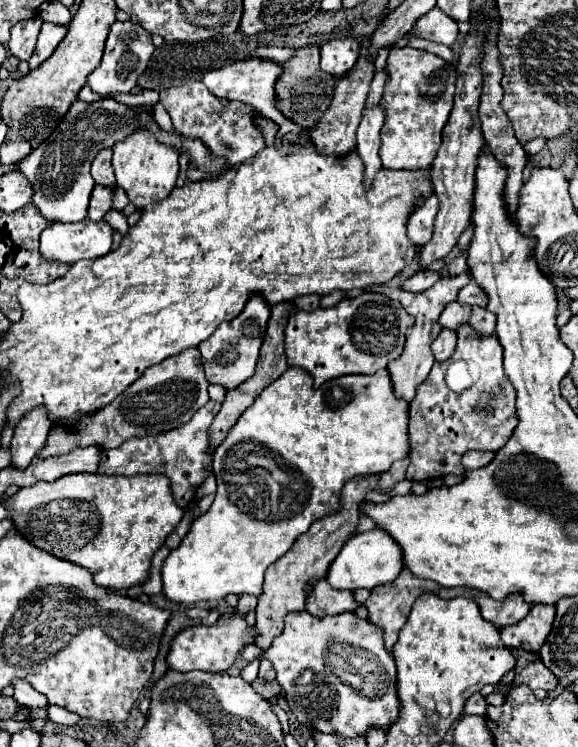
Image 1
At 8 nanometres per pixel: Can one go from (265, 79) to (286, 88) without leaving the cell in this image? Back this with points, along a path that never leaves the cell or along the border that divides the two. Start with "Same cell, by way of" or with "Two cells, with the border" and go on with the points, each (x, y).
Two cells, with the border (281, 64), (283, 72), (281, 76), (278, 76), (278, 81), (275, 85), (276, 107), (288, 120), (309, 131)

